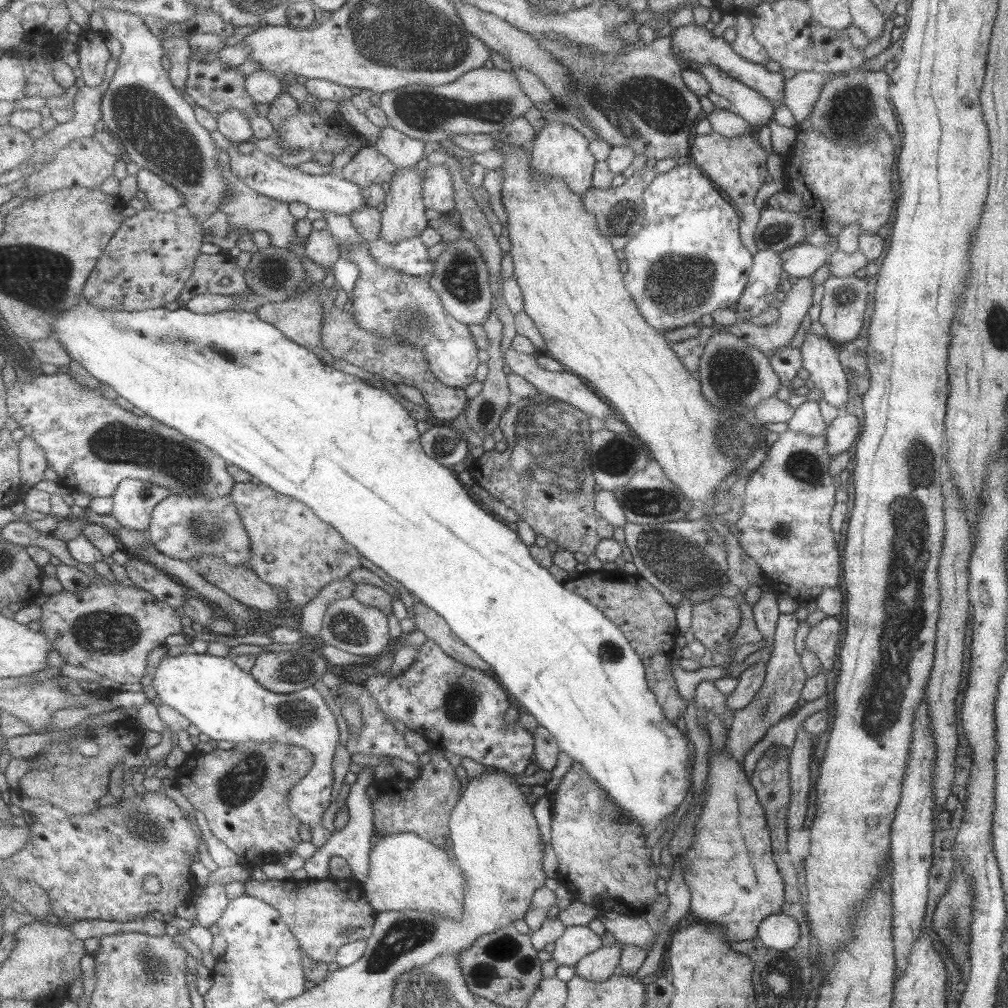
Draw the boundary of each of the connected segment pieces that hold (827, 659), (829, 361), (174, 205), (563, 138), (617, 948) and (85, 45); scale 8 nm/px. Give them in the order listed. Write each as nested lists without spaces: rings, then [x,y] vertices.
[[[824,617],[820,622],[811,626],[808,636],[806,636],[805,648],[811,650],[822,660],[822,666],[826,673],[834,668],[836,662],[836,644],[840,640],[842,624],[840,618]]]
[[[809,330],[799,349],[803,369],[808,371],[810,381],[822,393],[822,400],[843,412],[849,400],[849,381],[832,343],[827,337]]]
[[[141,168],[137,175],[137,183],[154,209],[160,212],[184,211],[186,195],[159,174]]]
[[[562,121],[549,122],[539,133],[533,143],[532,168],[543,179],[548,177],[562,177],[578,194],[587,194],[592,188],[592,179],[595,172],[595,156],[590,149],[588,136],[584,136],[578,128]]]
[[[615,941],[612,946],[596,950],[576,966],[577,975],[590,983],[602,983],[617,973],[623,943]]]
[[[84,31],[80,35],[80,67],[83,79],[88,87],[99,87],[107,74],[112,51],[104,32]]]

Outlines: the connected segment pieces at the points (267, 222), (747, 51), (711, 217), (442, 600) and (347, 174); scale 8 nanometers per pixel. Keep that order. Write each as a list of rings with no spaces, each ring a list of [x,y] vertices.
[[[225,165],[224,172],[233,186],[233,193],[227,198],[227,202],[220,207],[220,210],[217,210],[216,214],[204,220],[205,242],[217,244],[228,252],[232,248],[236,248],[239,238],[243,234],[258,232],[258,230],[269,233],[272,238],[271,244],[278,248],[289,248],[292,243],[300,241],[297,238],[299,219],[291,211],[290,203],[256,192],[234,173],[230,165]]]
[[[749,13],[740,14],[736,18],[736,39],[731,43],[732,48],[744,60],[749,60],[756,64],[766,65],[769,61],[768,53],[762,45],[757,43],[757,40],[752,36],[753,20]]]
[[[693,161],[658,175],[645,190],[647,220],[634,240],[624,249],[628,271],[624,282],[640,314],[658,332],[689,324],[701,324],[704,314],[729,308],[738,302],[749,279],[753,254],[743,245],[738,232],[741,221],[737,209]]]
[[[85,296],[83,301],[56,321],[55,336],[60,337],[69,348],[70,356],[82,362],[92,376],[100,378],[104,384],[114,386],[122,397],[128,398],[150,416],[162,420],[168,426],[178,428],[190,438],[206,444],[219,452],[229,464],[237,464],[251,472],[257,481],[270,485],[280,494],[294,496],[308,506],[312,506],[316,514],[326,522],[331,522],[347,539],[360,549],[360,552],[381,567],[393,579],[401,582],[422,602],[444,615],[452,625],[454,632],[466,644],[474,647],[484,660],[495,666],[501,676],[501,682],[508,691],[527,710],[534,713],[539,722],[551,730],[558,738],[562,750],[570,755],[575,762],[587,766],[588,774],[607,790],[607,793],[617,802],[623,813],[635,818],[644,826],[656,826],[682,804],[688,794],[689,780],[687,777],[687,762],[689,761],[688,741],[676,723],[671,724],[663,715],[661,706],[657,703],[656,695],[647,683],[647,673],[640,655],[624,637],[624,633],[610,618],[592,602],[581,594],[567,589],[566,582],[558,582],[556,576],[542,566],[534,558],[530,546],[526,546],[518,532],[514,532],[508,522],[500,520],[496,515],[484,508],[483,504],[472,494],[469,486],[464,485],[453,467],[444,466],[437,458],[425,451],[423,434],[418,430],[418,420],[412,418],[410,410],[400,404],[394,394],[388,390],[376,388],[361,377],[356,377],[326,364],[320,356],[307,346],[294,342],[284,334],[280,327],[266,322],[257,312],[238,311],[236,309],[219,312],[218,314],[198,314],[187,306],[176,310],[168,308],[152,308],[126,312],[125,310],[106,310],[92,304]]]
[[[375,145],[362,148],[353,161],[343,168],[341,176],[368,189],[374,184],[392,183],[399,174],[399,167],[379,152]]]

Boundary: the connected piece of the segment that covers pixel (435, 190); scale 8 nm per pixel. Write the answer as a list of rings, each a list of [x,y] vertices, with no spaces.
[[[448,167],[429,168],[430,178],[425,184],[425,201],[427,208],[447,215],[457,208],[454,179]]]

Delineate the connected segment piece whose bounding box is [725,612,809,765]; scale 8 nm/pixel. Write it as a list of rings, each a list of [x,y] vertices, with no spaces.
[[[781,613],[777,622],[777,629],[774,634],[774,645],[771,649],[771,657],[767,662],[766,678],[762,688],[753,698],[753,701],[743,709],[734,712],[733,723],[728,732],[725,742],[725,750],[729,755],[743,765],[747,752],[764,738],[766,731],[776,724],[780,719],[788,716],[794,708],[798,708],[801,698],[801,690],[809,679],[806,671],[801,665],[801,657],[796,653],[794,641],[796,630],[799,627],[799,620],[796,613]]]

